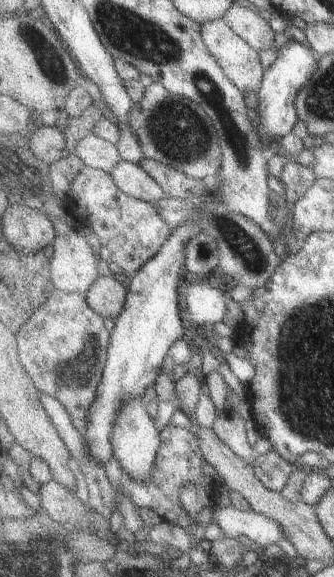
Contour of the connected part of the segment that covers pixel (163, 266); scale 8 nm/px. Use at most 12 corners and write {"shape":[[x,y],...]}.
{"shape":[[200,219],[131,280],[85,432],[115,458],[125,405],[184,338],[180,288]]}

